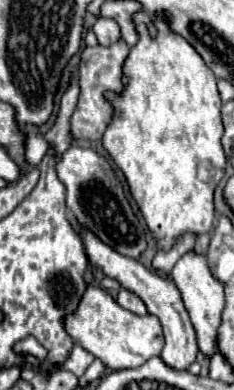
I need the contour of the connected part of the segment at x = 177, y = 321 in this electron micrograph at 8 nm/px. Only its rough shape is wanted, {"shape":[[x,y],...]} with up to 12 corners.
{"shape":[[78,226],[84,254],[140,296],[166,336],[160,358],[184,370],[196,332],[174,282]]}

